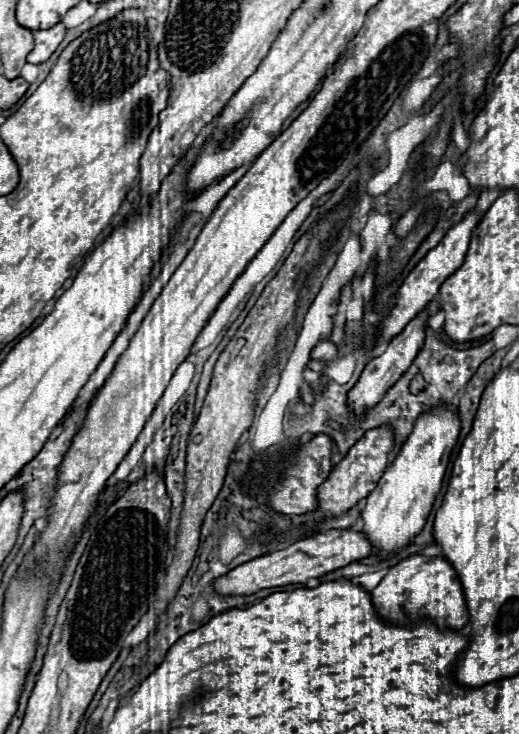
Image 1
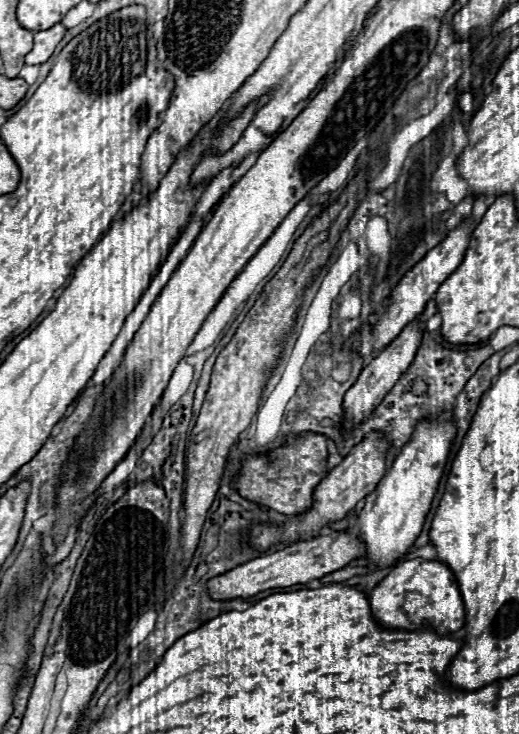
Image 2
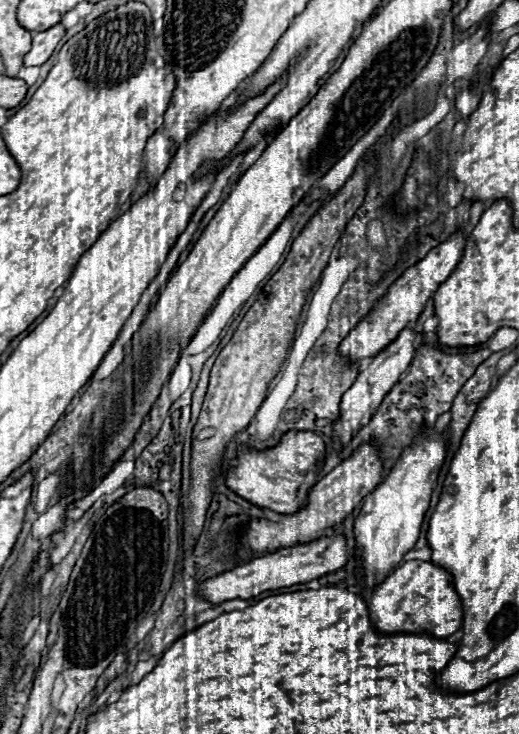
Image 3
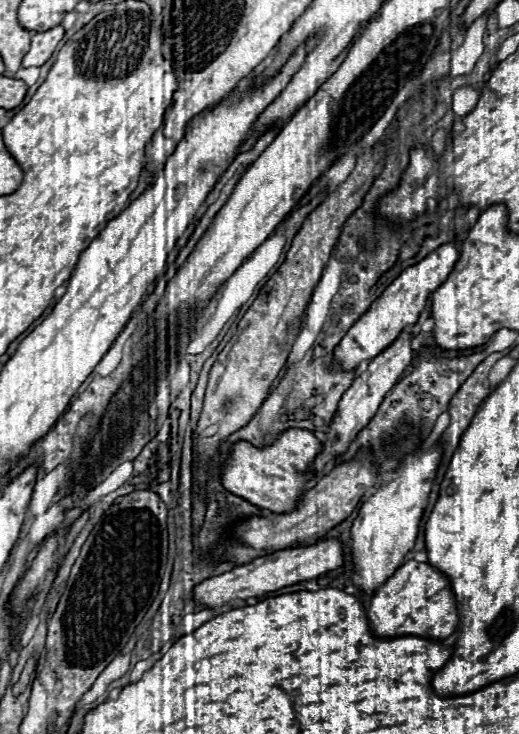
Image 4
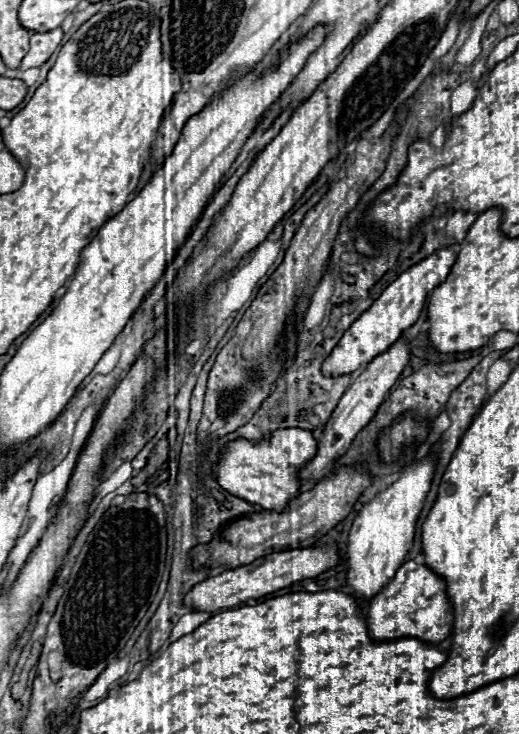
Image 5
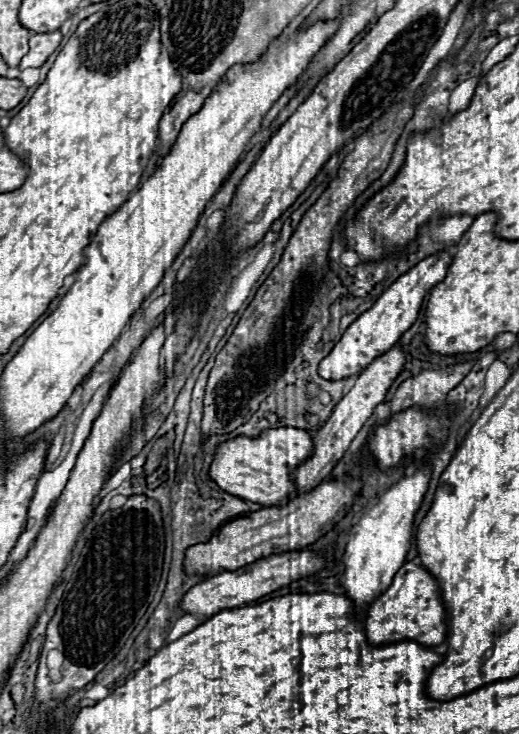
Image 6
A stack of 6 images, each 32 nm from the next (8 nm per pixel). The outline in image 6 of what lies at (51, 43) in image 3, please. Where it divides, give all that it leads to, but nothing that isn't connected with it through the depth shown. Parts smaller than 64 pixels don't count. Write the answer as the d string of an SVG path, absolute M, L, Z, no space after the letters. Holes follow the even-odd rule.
M60 30L46 32L46 34L34 34L30 38L30 52L20 62L20 70L40 68L48 60L48 56L60 46L60 40L62 40Z

